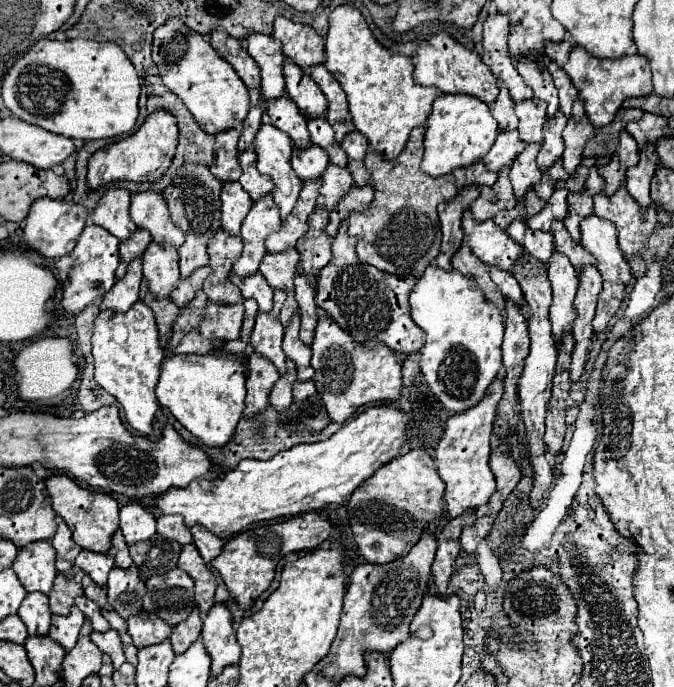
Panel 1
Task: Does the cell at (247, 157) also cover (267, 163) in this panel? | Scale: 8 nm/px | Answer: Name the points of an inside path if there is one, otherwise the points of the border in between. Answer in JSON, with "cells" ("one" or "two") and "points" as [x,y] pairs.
{"cells":"two","points":[[252,148],[257,156],[257,167],[260,174],[270,177],[274,185],[271,194]]}

